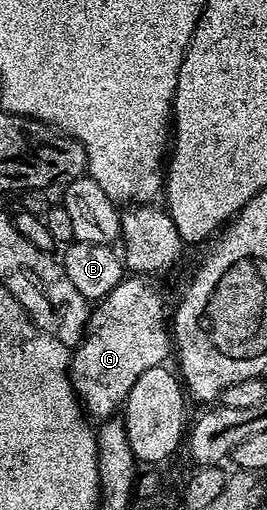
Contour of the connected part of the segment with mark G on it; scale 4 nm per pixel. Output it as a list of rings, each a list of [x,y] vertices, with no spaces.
[[[129,275],[120,281],[117,286],[104,298],[98,300],[96,304],[92,306],[89,314],[89,321],[85,325],[85,336],[82,337],[81,342],[75,346],[72,350],[69,358],[69,376],[73,382],[73,392],[77,395],[77,400],[84,412],[88,414],[90,418],[99,417],[98,419],[112,418],[114,414],[118,412],[124,406],[127,395],[131,391],[131,387],[135,387],[136,381],[139,380],[139,375],[143,375],[143,371],[151,371],[151,367],[156,365],[165,365],[167,359],[165,356],[170,356],[171,353],[171,325],[167,320],[167,313],[165,317],[165,301],[161,298],[160,293],[156,287],[153,286],[152,280],[146,279],[141,275]]]

